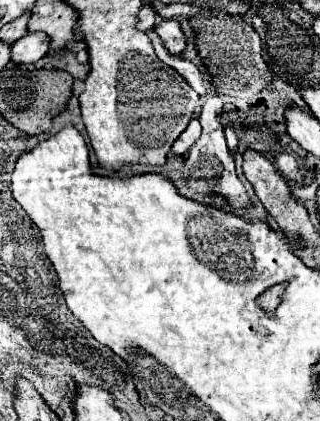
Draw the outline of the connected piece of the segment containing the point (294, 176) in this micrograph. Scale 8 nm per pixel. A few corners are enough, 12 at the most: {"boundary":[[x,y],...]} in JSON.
{"boundary":[[276,153],[276,169],[290,181],[304,181],[296,159]]}

